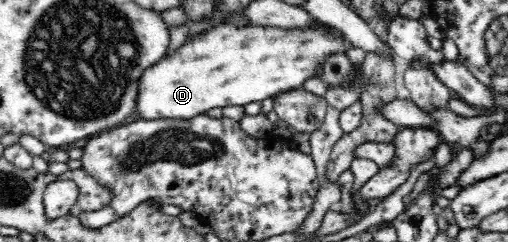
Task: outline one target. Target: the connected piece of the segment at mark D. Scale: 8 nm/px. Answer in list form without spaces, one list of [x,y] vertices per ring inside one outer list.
[[[220,24],[216,27],[208,28],[202,33],[194,33],[189,35],[186,41],[180,45],[180,47],[174,49],[170,54],[164,53],[164,57],[160,61],[156,61],[154,65],[150,65],[140,73],[140,79],[138,79],[138,85],[136,85],[136,109],[138,119],[140,120],[189,120],[197,115],[207,113],[210,109],[215,107],[228,107],[228,105],[243,105],[252,103],[254,101],[262,101],[266,97],[274,97],[278,93],[282,93],[291,89],[298,89],[304,81],[314,77],[316,75],[316,69],[319,69],[318,65],[326,59],[326,55],[330,53],[338,53],[340,51],[346,51],[344,46],[344,39],[336,39],[332,34],[324,32],[322,28],[306,28],[303,30],[287,30],[282,28],[262,27],[262,26],[248,26],[240,27],[232,24]]]

